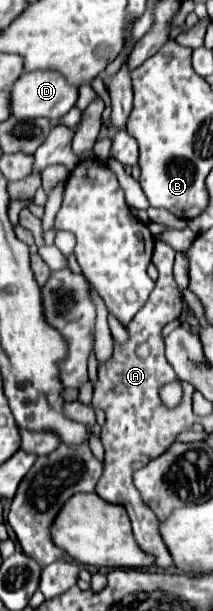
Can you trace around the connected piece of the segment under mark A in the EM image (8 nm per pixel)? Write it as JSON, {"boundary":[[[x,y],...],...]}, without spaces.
{"boundary":[[[154,243],[154,259],[160,277],[156,281],[156,289],[150,295],[150,301],[136,313],[134,321],[128,325],[128,343],[126,345],[114,345],[114,355],[98,365],[98,383],[94,387],[92,403],[102,407],[106,413],[106,423],[102,427],[102,445],[106,449],[104,453],[104,473],[96,485],[96,493],[108,501],[108,503],[120,503],[126,507],[130,519],[134,537],[138,539],[138,545],[142,549],[156,555],[156,565],[170,567],[172,557],[168,547],[164,545],[160,533],[158,533],[158,519],[146,505],[142,505],[142,499],[138,497],[138,489],[132,485],[132,473],[134,469],[140,469],[146,465],[146,461],[162,455],[174,441],[174,437],[180,431],[186,431],[196,415],[192,413],[192,395],[194,387],[190,383],[182,383],[184,397],[180,407],[166,409],[160,401],[160,387],[164,383],[170,383],[176,379],[176,373],[172,365],[164,357],[164,341],[160,337],[160,331],[166,323],[174,321],[184,311],[182,293],[178,291],[174,277],[172,277],[172,265],[174,265],[176,251],[164,243]]]}

